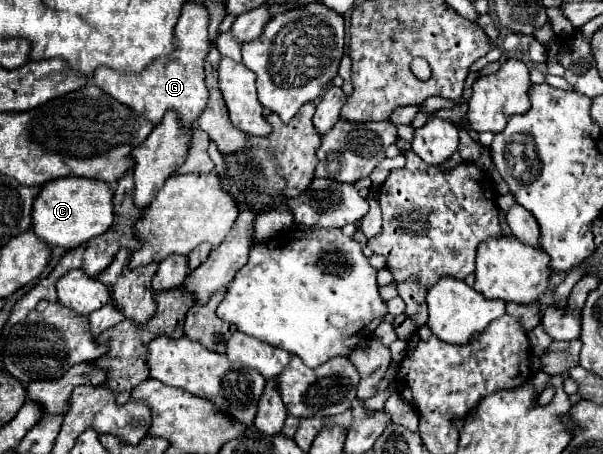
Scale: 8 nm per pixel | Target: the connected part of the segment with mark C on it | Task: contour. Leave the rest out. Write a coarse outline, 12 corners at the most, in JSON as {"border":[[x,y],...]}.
{"border":[[88,178],[40,188],[32,232],[74,248],[112,224],[114,190]]}

